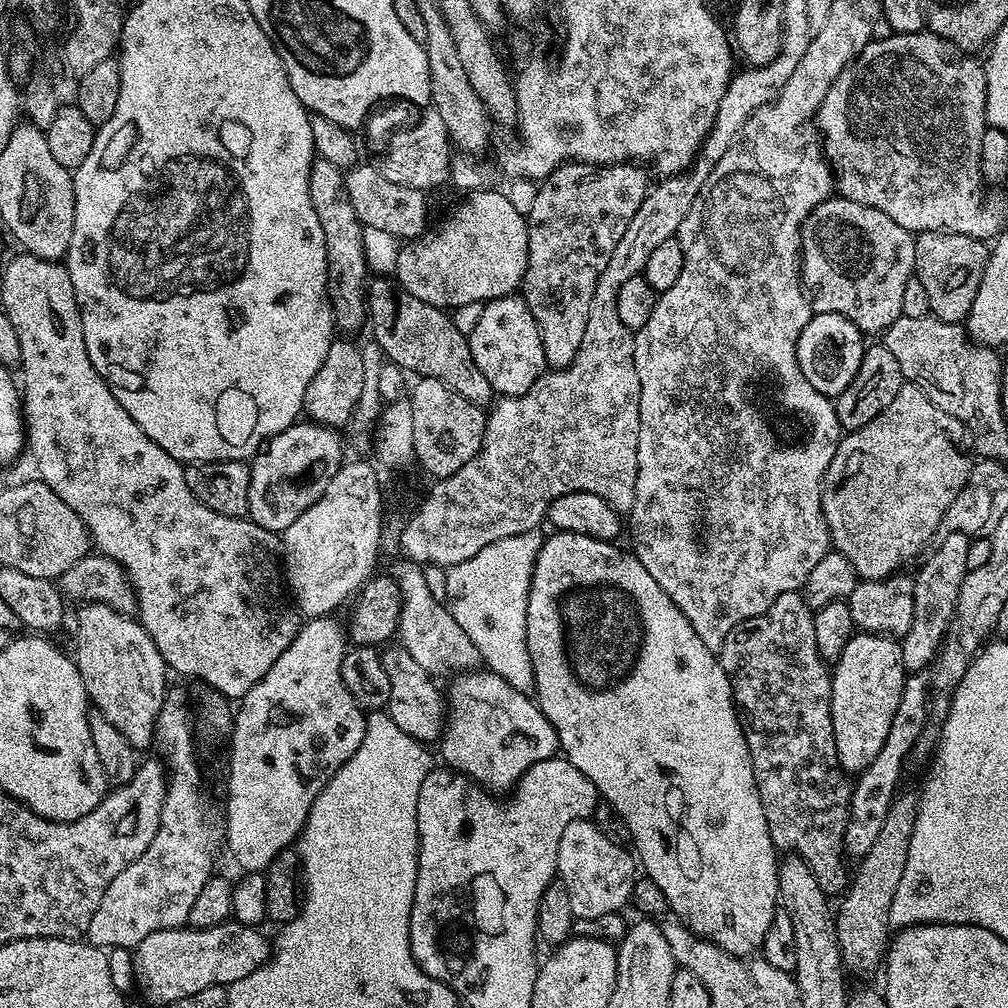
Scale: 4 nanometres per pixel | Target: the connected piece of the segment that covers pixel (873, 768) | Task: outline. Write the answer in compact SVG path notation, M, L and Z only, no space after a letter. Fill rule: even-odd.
M902 694L898 710L894 710L894 720L890 722L890 732L882 742L882 750L874 757L874 762L862 770L852 784L852 796L848 799L848 817L844 822L844 851L849 857L861 858L870 850L886 820L888 807L898 795L896 786L900 782L900 770L904 758L913 751L930 712L920 712L920 704L912 700L911 694Z

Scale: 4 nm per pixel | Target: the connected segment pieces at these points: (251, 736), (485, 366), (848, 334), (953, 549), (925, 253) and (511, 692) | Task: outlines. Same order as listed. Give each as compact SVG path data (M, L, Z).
M335 615L314 616L307 622L301 623L298 634L286 650L282 650L282 658L266 670L266 674L249 690L238 702L232 721L232 749L228 752L228 832L226 828L226 848L232 851L236 864L244 872L264 872L268 863L273 860L283 848L293 847L301 839L300 831L304 828L307 816L310 814L310 806L314 798L318 798L321 788L328 787L330 773L338 771L348 759L352 757L354 749L360 744L362 735L361 709L354 706L352 696L346 691L342 682L342 658L346 651L346 628L343 623L336 621Z
M513 294L487 301L480 310L472 332L470 328L467 333L470 354L474 354L478 370L486 374L486 382L490 382L493 393L501 397L526 394L546 371L542 338L538 322L534 322L534 314L530 314L530 306L523 295Z
M816 312L802 330L796 343L798 366L806 382L810 382L810 386L814 386L816 392L821 392L826 397L840 396L842 390L846 390L846 386L854 382L854 374L858 374L858 366L862 366L866 347L864 340L866 340L865 333L842 314Z
M955 532L943 537L936 549L927 553L928 561L914 576L913 586L913 620L909 632L899 641L900 657L904 671L908 674L920 674L936 659L936 653L952 621L952 612L956 609L956 599L960 593L960 584L964 581L970 567L968 561L968 544L970 538L964 532Z
M921 232L916 236L916 266L914 279L922 282L930 297L930 313L942 322L959 324L967 321L970 306L974 306L974 294L982 282L986 270L989 245L966 234L949 232Z
M473 670L457 675L456 680L446 688L446 731L439 741L440 756L445 765L453 772L475 780L481 788L492 794L507 793L515 781L526 774L529 764L553 759L557 755L560 743L554 726L542 714L539 704L527 692L514 690L506 678L487 670Z

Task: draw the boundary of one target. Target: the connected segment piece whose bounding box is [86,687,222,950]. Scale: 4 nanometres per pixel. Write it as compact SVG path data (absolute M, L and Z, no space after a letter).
M173 687L160 707L154 737L155 743L168 751L168 789L166 802L162 802L162 822L158 822L154 842L142 850L142 858L126 866L106 886L106 894L102 894L102 902L98 902L98 910L94 910L86 933L87 943L97 948L135 950L146 934L187 925L191 906L202 886L214 875L212 863L216 860L216 851L222 848L222 832L216 829L208 800L200 789L200 760L196 757L191 724L194 716L190 711L190 696Z

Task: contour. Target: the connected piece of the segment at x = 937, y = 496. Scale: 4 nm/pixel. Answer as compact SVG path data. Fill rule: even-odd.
M906 382L898 390L894 402L890 402L890 406L886 406L886 410L882 410L882 414L878 414L878 418L866 422L866 426L851 429L841 439L838 450L824 475L824 486L820 490L820 501L822 502L824 521L828 527L831 547L845 556L861 581L886 579L893 575L899 569L896 568L899 564L906 563L911 556L918 555L920 551L923 553L929 547L928 539L939 533L946 510L950 510L950 502L954 502L954 498L958 498L958 494L966 486L968 475L971 474L974 463L973 457L970 455L970 437L968 434L962 434L961 427L958 426L958 418L954 414L946 414L946 410L938 410L938 406L934 406L934 402L930 402L930 398L926 398L926 394L921 388Z

